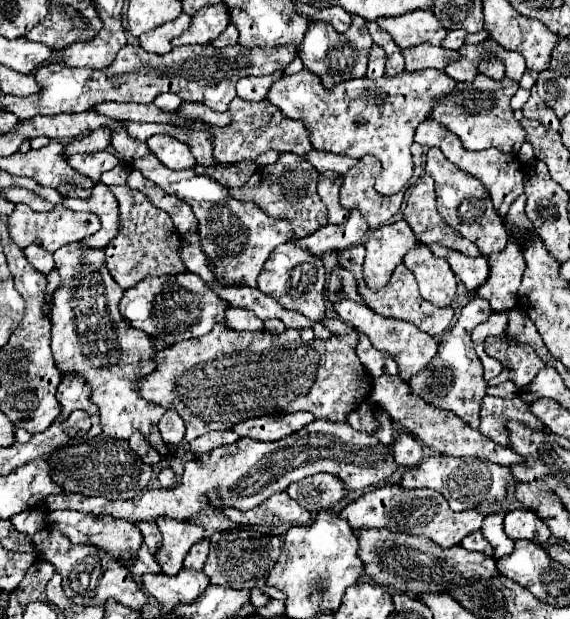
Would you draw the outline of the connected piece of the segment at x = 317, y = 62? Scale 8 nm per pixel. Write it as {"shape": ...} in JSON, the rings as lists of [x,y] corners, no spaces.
{"shape":[[[352,17],[352,25],[348,27],[346,33],[336,33],[336,29],[332,29],[332,25],[324,23],[324,21],[316,21],[310,23],[304,41],[298,47],[298,55],[304,61],[304,67],[312,73],[316,73],[324,87],[330,89],[336,83],[344,81],[344,79],[352,79],[352,77],[364,77],[366,75],[366,67],[368,67],[368,53],[372,47],[372,37],[366,29],[366,21],[362,17]]]}

